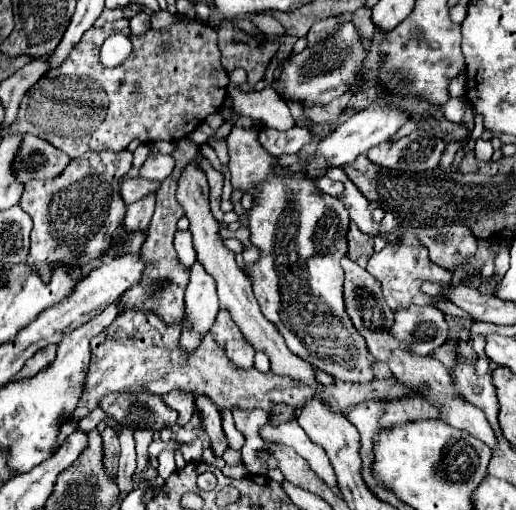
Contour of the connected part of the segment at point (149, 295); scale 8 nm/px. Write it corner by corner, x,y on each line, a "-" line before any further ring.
185,137
175,143
175,150
171,156
175,160
175,169
173,173
161,181
161,187
157,191
157,205
155,205
155,213
151,219
151,225
147,229
147,241
141,249
141,261
143,261
143,275
141,281
137,285
133,285
131,289
127,289
119,303
121,303
121,311
129,309
129,307
137,307
143,311
151,311
157,313
157,317
161,317
161,321
175,325
183,319
183,295
185,295
185,285
189,283
189,267
185,267
173,247
173,237
177,231
177,221
183,217
183,209
175,199
175,189
177,189
177,179
181,175
181,169
196,157
199,153
199,145
194,143
189,137

